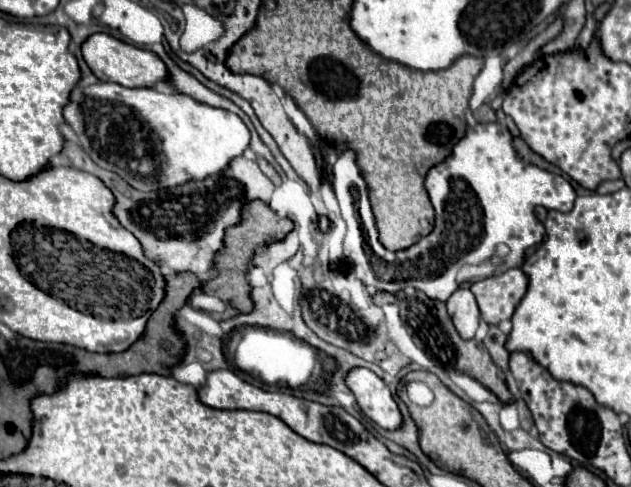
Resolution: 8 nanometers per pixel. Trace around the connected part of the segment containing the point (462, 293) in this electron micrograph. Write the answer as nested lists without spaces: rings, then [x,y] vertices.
[[[459,288],[451,294],[451,298],[447,300],[447,312],[457,328],[457,332],[461,334],[461,338],[469,340],[475,336],[475,330],[479,326],[479,308],[477,308],[477,300],[471,294],[471,290],[467,288]]]

